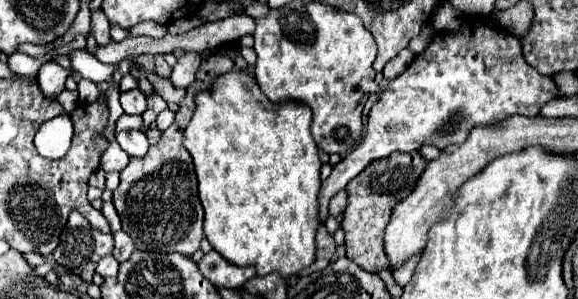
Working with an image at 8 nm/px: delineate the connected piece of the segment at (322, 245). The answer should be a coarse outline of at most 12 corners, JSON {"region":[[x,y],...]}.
{"region":[[317,229],[315,261],[309,273],[325,269],[335,253],[333,235]]}

